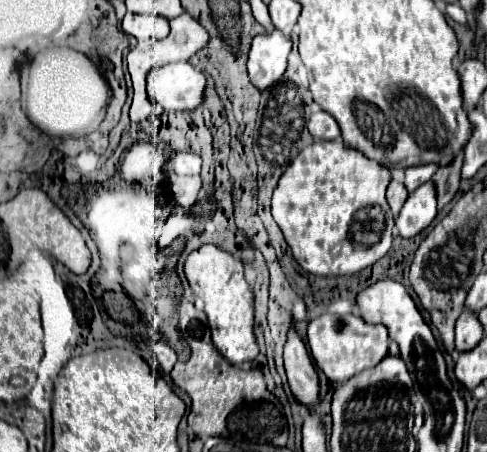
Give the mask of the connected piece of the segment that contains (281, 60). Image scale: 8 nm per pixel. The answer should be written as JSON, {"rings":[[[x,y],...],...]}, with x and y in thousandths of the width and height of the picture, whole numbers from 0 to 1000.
{"rings":[[[575,69],[522,82],[509,126],[509,166],[513,179],[534,201],[575,179],[575,170],[587,157],[587,131],[595,108],[600,108],[595,82],[587,82]]]}

